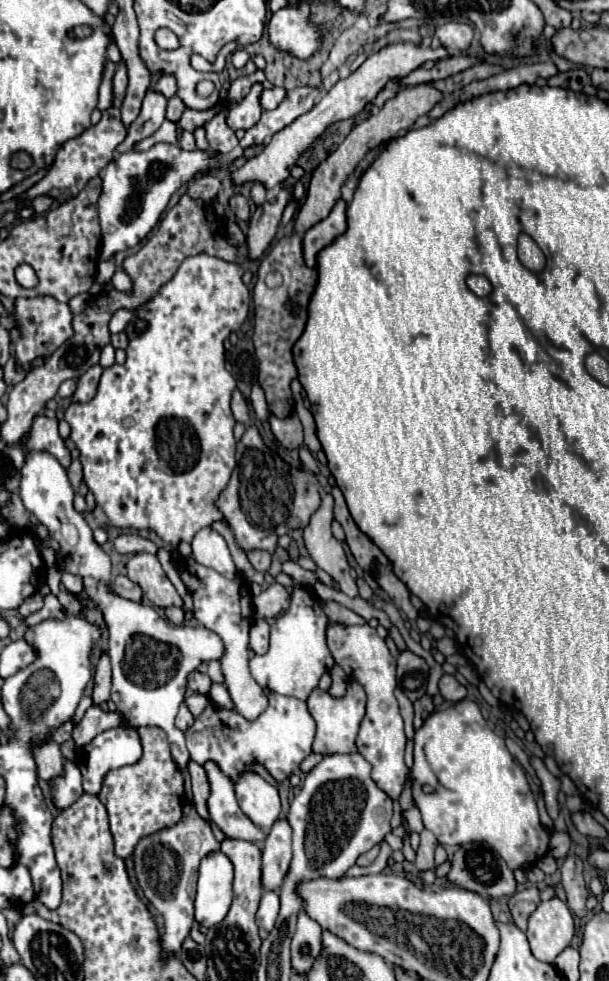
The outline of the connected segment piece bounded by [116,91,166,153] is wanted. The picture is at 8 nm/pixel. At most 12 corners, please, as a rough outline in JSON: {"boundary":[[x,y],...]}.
{"boundary":[[146,93],[128,137],[116,147],[130,151],[150,137],[166,119],[166,97]]}

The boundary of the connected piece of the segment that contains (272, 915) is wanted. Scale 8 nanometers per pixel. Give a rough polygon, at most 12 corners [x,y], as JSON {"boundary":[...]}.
{"boundary":[[266,891],[260,899],[256,925],[264,939],[276,923],[278,893]]}

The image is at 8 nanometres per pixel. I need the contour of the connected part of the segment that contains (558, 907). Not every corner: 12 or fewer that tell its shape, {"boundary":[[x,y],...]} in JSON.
{"boundary":[[558,897],[540,903],[526,935],[534,957],[554,963],[574,937]]}

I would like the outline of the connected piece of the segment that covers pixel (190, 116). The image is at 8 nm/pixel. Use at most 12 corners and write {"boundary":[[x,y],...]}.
{"boundary":[[222,103],[208,111],[186,111],[182,113],[178,125],[184,131],[206,123],[222,109]]}

